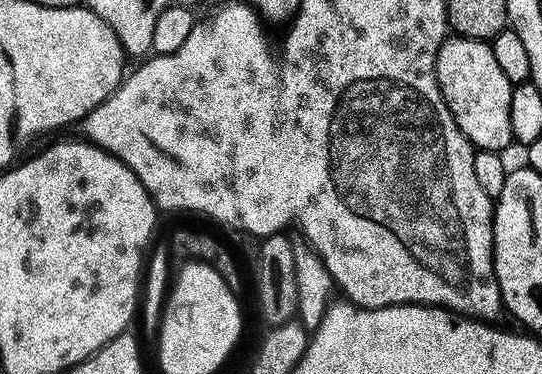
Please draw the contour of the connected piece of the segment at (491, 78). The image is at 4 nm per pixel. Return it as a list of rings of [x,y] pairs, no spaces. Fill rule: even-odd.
[[[449,36],[440,44],[436,53],[436,78],[444,96],[444,102],[450,107],[462,135],[477,150],[494,154],[503,154],[508,144],[513,144],[512,127],[510,125],[510,99],[513,84],[502,75],[502,67],[498,67],[498,59],[494,59],[494,51],[487,40],[474,37]]]

